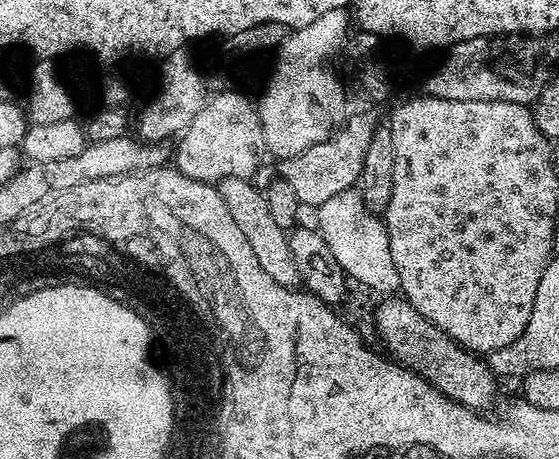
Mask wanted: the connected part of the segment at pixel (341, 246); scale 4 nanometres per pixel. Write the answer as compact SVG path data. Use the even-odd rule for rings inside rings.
M358 189L345 190L325 200L318 206L317 214L317 229L322 234L325 244L329 244L329 252L337 256L337 264L341 264L348 278L368 285L379 296L391 296L399 290L399 277L397 268L393 265L393 252L389 252L387 227L381 221L380 215L368 210Z

